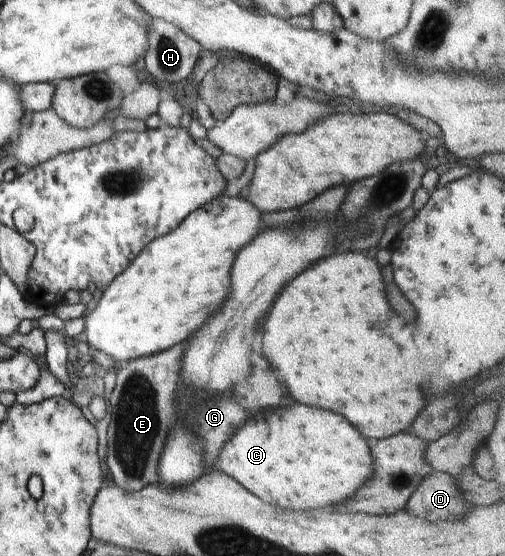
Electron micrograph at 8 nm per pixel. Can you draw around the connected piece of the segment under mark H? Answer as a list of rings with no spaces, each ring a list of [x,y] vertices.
[[[152,18],[152,26],[148,30],[148,43],[148,51],[142,58],[146,69],[158,80],[157,84],[161,80],[161,82],[169,82],[171,87],[174,87],[176,82],[185,80],[193,72],[193,67],[199,59],[199,52],[202,50],[201,44],[196,40],[189,38],[180,28],[163,19]]]

